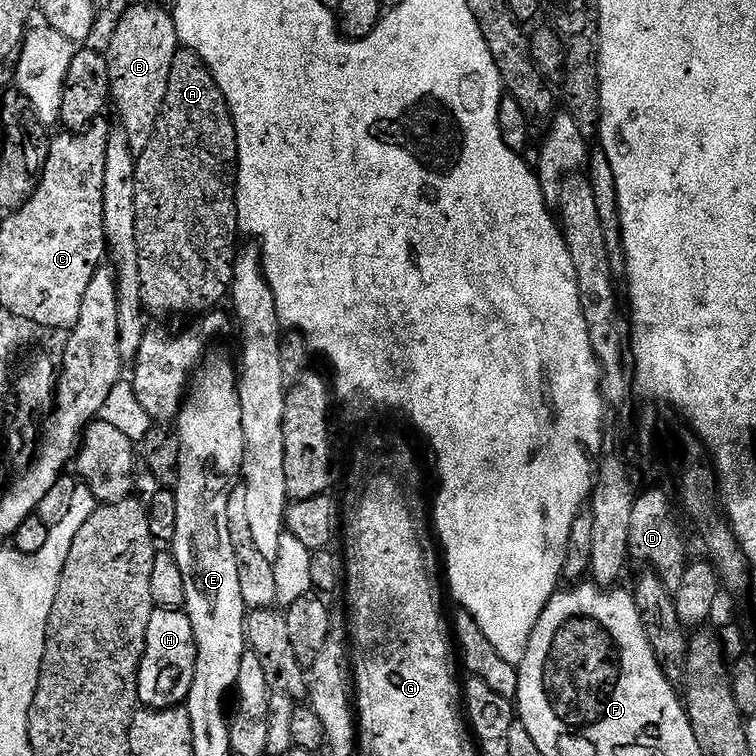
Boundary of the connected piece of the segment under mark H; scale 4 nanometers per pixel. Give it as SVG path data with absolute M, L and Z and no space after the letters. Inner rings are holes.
M156 608L150 614L150 626L146 626L146 650L138 670L138 701L144 708L178 708L187 701L194 686L196 673L196 639L194 626L187 611Z

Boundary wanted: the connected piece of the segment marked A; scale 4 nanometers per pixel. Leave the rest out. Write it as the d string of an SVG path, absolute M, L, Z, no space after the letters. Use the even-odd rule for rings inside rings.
M181 50L174 54L174 66L170 66L170 86L166 90L166 102L162 106L162 114L158 118L158 126L154 130L154 138L146 150L136 156L136 241L138 242L138 270L142 286L142 302L145 313L156 316L192 316L207 314L229 299L234 278L234 266L238 255L236 236L240 223L236 217L236 167L238 162L238 142L232 115L228 109L222 90L218 90L218 82L210 74L210 70L198 58L198 54Z

